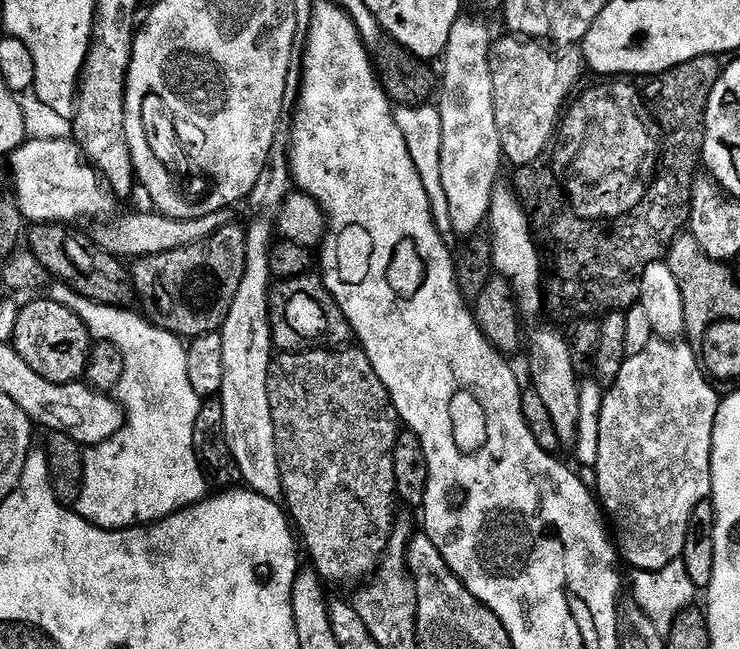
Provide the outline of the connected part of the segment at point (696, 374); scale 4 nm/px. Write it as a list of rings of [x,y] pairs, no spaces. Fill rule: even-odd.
[[[653,338],[647,343],[643,345],[644,348],[641,352],[633,351],[631,355],[629,355],[628,359],[625,360],[624,365],[622,366],[622,370],[616,376],[616,379],[611,381],[610,387],[612,388],[603,393],[604,397],[604,404],[600,408],[600,433],[598,434],[598,458],[596,459],[596,463],[594,465],[594,471],[596,471],[596,484],[594,483],[595,491],[598,493],[598,499],[602,505],[603,511],[607,513],[610,517],[611,523],[614,525],[616,523],[616,528],[620,531],[620,540],[618,539],[618,552],[621,557],[624,556],[626,559],[629,560],[630,563],[633,564],[636,570],[640,572],[660,572],[666,566],[670,566],[671,563],[676,562],[677,560],[681,559],[685,553],[685,549],[689,547],[690,544],[690,537],[688,538],[688,527],[692,524],[692,515],[696,512],[696,507],[699,506],[700,503],[707,501],[712,494],[712,435],[714,434],[714,422],[716,421],[716,415],[718,414],[718,410],[720,409],[720,401],[721,397],[719,395],[716,396],[716,392],[712,387],[714,387],[713,381],[709,379],[706,375],[703,367],[702,367],[702,360],[699,355],[691,356],[688,352],[683,352],[680,348],[674,348],[678,346],[670,346],[669,341],[662,340],[659,338]]]

